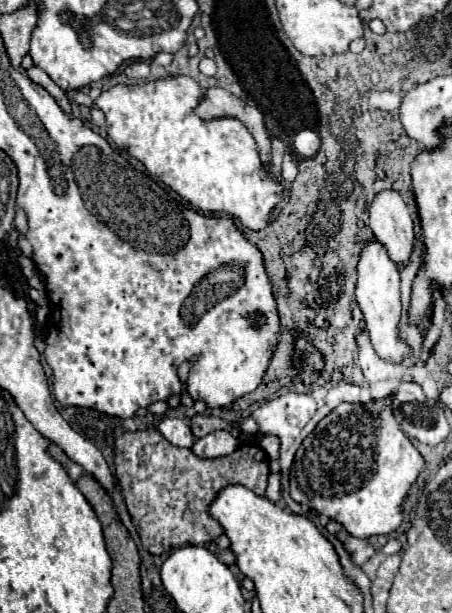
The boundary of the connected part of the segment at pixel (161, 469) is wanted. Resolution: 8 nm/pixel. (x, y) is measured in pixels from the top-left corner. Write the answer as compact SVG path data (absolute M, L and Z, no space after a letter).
M156 428L138 430L138 432L124 432L114 442L114 470L116 478L120 482L128 512L132 516L132 522L140 534L142 546L150 554L164 554L172 552L180 546L188 544L210 544L218 534L222 534L222 528L216 520L212 520L206 512L208 504L216 498L216 494L226 484L244 484L258 496L264 496L266 480L270 474L266 452L256 444L242 444L232 454L220 456L220 458L200 458L190 448L180 448L174 444L168 444L164 436Z

